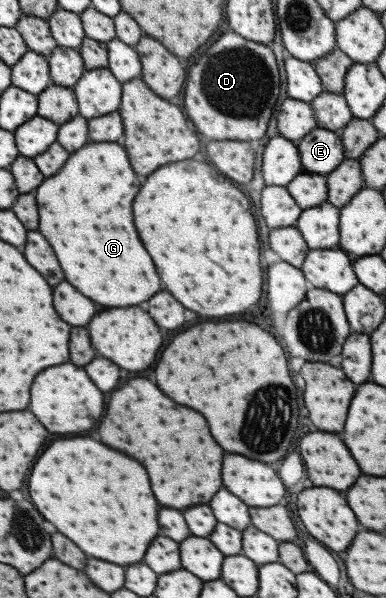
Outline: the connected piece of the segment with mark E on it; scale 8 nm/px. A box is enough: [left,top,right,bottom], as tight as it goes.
[297,127,343,175]

